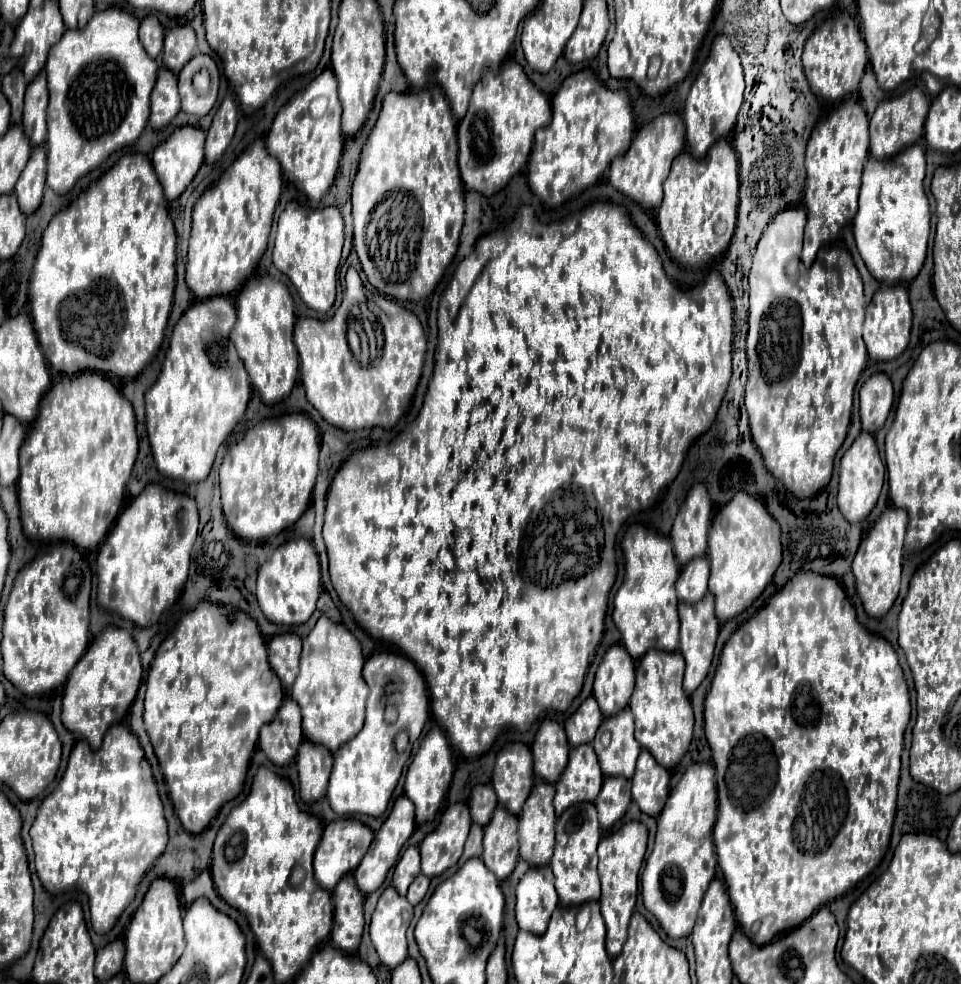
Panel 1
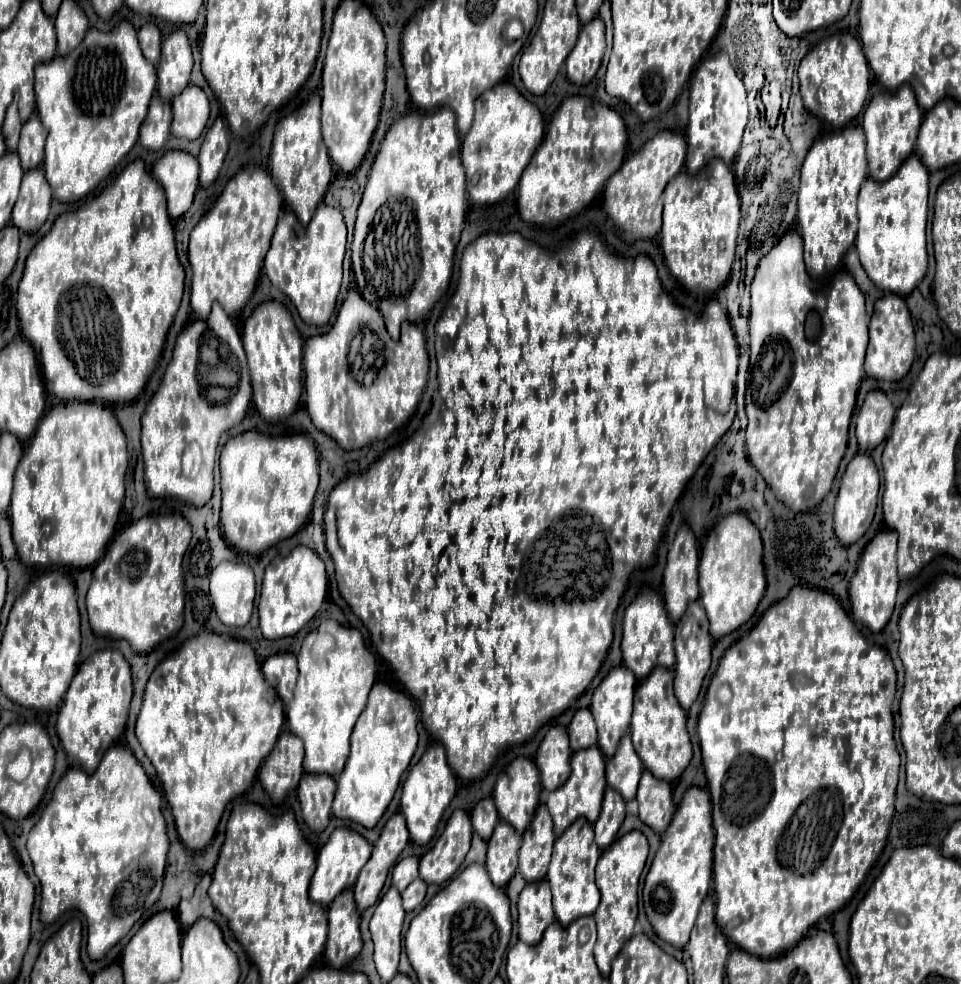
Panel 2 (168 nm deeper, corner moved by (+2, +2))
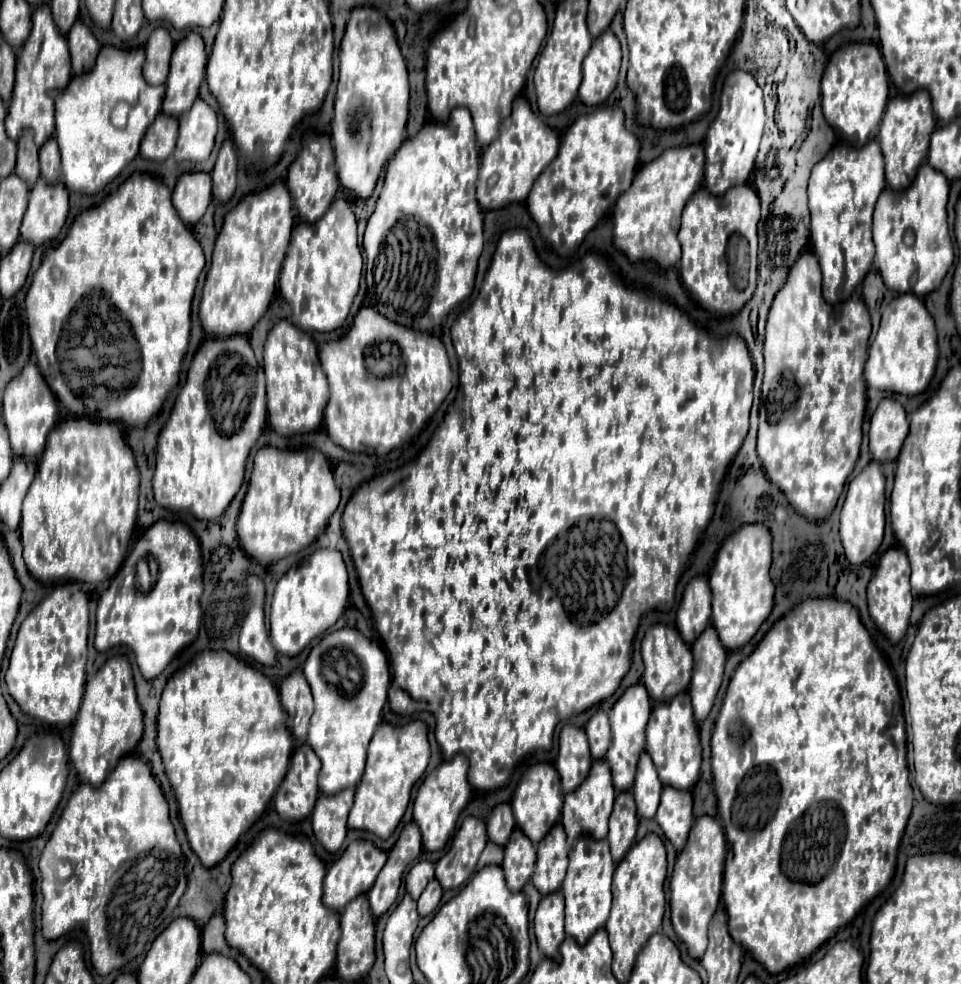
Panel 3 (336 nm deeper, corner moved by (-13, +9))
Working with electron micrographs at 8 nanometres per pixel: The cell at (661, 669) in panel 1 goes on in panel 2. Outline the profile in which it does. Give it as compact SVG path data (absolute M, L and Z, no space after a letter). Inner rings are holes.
M655 668L635 690L635 708L631 718L631 740L647 772L665 782L675 782L691 760L691 740L685 728L687 716L673 694L673 670Z

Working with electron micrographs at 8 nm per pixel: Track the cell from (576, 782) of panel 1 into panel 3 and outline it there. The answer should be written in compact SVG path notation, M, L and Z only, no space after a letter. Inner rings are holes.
M594 759L592 769L588 777L582 781L574 793L566 793L564 797L564 807L562 807L562 825L568 833L568 843L572 845L580 833L590 833L596 839L604 839L608 833L608 817L612 813L616 789L612 783L612 773L606 763L606 759Z

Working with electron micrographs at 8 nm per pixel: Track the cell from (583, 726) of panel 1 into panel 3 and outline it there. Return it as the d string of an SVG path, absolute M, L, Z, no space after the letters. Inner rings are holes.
M596 711L586 723L586 735L590 743L590 753L594 759L602 759L610 747L610 725L604 711Z

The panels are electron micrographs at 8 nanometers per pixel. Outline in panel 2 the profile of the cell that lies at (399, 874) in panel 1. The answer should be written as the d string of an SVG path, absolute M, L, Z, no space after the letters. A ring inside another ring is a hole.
M409 856L403 858L395 868L393 868L393 886L403 892L415 878L419 876L419 858Z

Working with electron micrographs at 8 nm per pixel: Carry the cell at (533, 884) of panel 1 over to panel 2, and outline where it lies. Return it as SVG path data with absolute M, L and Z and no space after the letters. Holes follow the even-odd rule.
M541 880L527 884L519 896L519 940L531 946L539 944L553 920L549 882Z

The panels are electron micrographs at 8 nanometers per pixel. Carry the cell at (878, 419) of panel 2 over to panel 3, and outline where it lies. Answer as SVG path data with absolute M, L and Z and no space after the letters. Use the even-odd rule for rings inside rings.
M886 397L870 421L870 453L876 461L894 461L908 433L908 417L900 401Z

